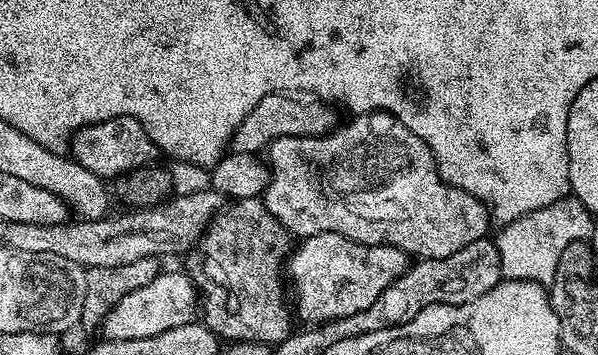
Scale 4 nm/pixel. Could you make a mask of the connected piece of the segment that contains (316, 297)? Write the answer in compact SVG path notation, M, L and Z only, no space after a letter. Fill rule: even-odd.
M317 233L316 235L306 236L303 243L290 252L289 258L285 263L285 275L289 280L289 287L295 290L295 303L293 299L293 311L297 316L298 322L303 325L318 325L320 323L332 323L335 319L351 317L353 313L361 313L361 309L369 309L377 297L393 281L402 277L409 266L409 256L404 251L389 245L365 245L349 241L337 233Z

